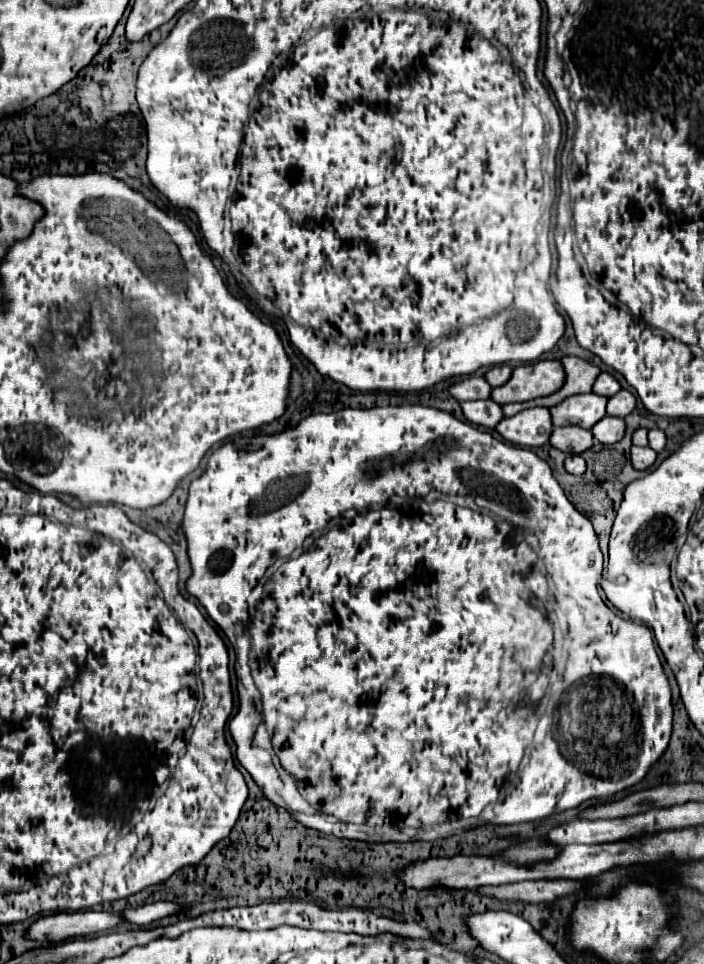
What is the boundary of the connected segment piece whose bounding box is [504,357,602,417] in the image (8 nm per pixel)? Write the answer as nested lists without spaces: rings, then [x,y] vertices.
[[[562,357],[560,361],[566,369],[566,385],[550,397],[540,397],[540,399],[534,399],[534,401],[504,405],[506,417],[512,417],[514,413],[520,413],[520,411],[532,409],[532,407],[554,407],[554,405],[562,403],[566,397],[572,397],[572,395],[578,395],[578,393],[592,393],[594,381],[602,373],[600,367],[588,363],[580,357]]]

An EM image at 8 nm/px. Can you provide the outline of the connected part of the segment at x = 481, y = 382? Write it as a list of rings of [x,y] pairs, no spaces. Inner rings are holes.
[[[468,377],[450,387],[450,393],[458,401],[476,401],[476,399],[490,399],[492,385],[484,377]]]

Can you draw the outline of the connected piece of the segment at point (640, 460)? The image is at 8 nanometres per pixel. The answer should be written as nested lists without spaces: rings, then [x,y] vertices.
[[[632,447],[632,465],[638,471],[646,471],[654,465],[656,453],[650,447]]]

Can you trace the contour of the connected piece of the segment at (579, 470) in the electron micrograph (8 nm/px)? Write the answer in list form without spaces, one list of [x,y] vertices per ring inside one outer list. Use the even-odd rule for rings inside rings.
[[[572,455],[564,461],[564,467],[570,475],[582,475],[586,471],[586,461],[580,455]]]

